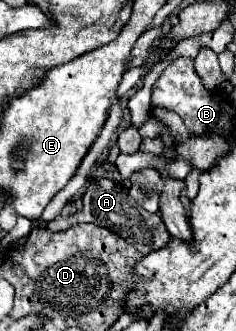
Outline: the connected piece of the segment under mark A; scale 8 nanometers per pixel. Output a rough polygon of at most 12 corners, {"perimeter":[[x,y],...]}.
{"perimeter":[[98,163],[82,207],[46,223],[62,231],[96,223],[148,255],[172,239],[160,215],[144,211]]}

